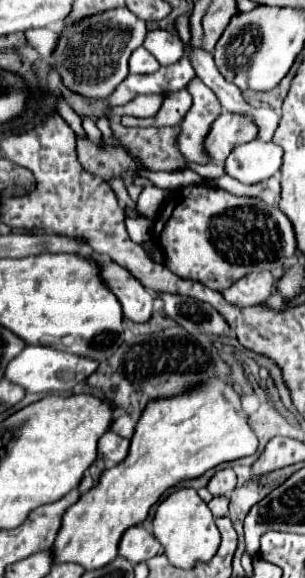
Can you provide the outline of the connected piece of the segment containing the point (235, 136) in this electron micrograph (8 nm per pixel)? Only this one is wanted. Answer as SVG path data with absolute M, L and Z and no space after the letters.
M222 111L204 139L204 149L214 163L222 165L236 145L248 143L252 139L256 139L256 129L248 117L234 117L232 113Z

